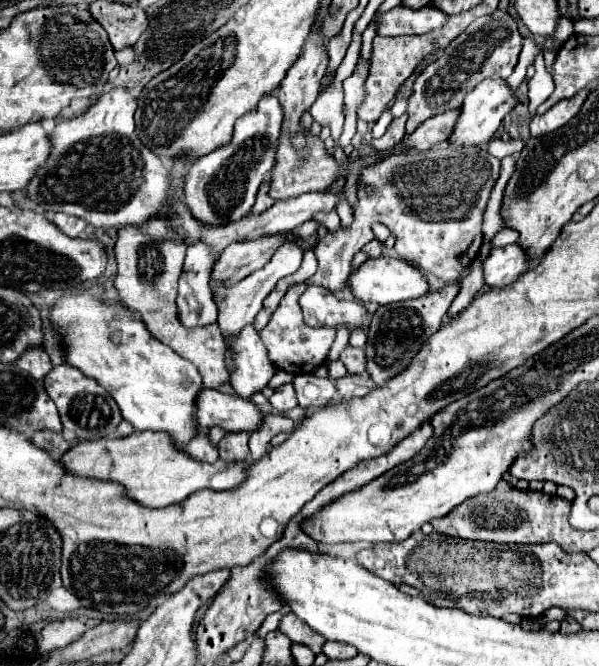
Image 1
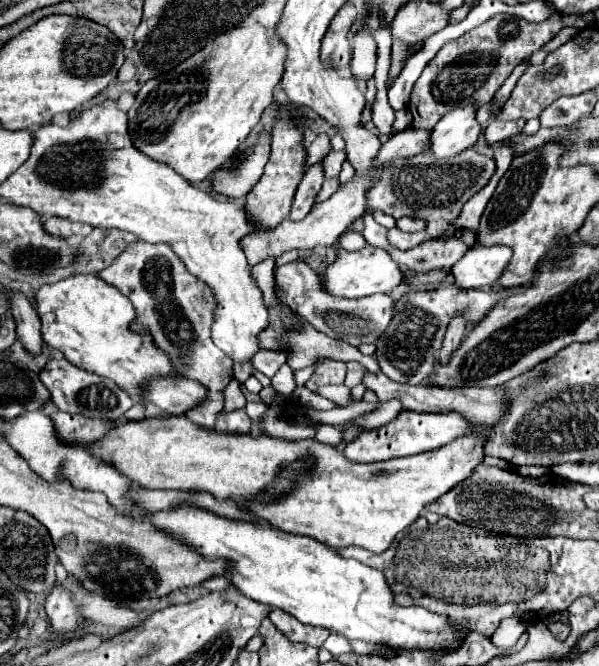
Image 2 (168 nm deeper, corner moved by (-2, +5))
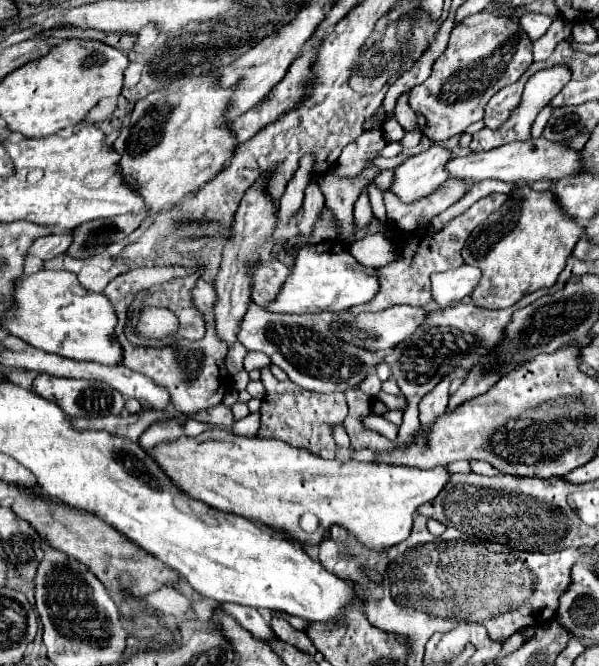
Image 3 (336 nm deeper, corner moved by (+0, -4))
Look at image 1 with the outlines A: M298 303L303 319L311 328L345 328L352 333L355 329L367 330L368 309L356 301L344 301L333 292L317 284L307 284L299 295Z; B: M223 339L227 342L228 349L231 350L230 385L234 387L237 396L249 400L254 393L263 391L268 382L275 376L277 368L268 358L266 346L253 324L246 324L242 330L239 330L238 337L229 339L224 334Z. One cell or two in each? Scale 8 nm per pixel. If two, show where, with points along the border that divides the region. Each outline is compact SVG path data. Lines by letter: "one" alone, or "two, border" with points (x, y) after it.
A: one
B: one

